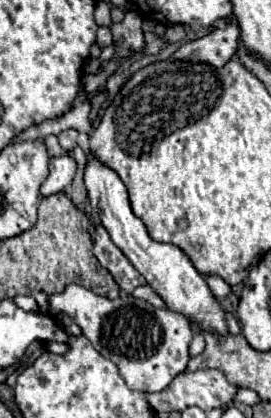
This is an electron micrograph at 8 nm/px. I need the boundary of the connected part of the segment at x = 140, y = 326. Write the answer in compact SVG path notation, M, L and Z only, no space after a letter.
M77 284L67 286L61 294L51 294L49 310L51 314L65 312L71 316L93 348L119 366L119 372L131 390L161 392L177 374L187 368L193 330L189 322L177 312L155 308L149 302L137 300L133 296L109 300Z

